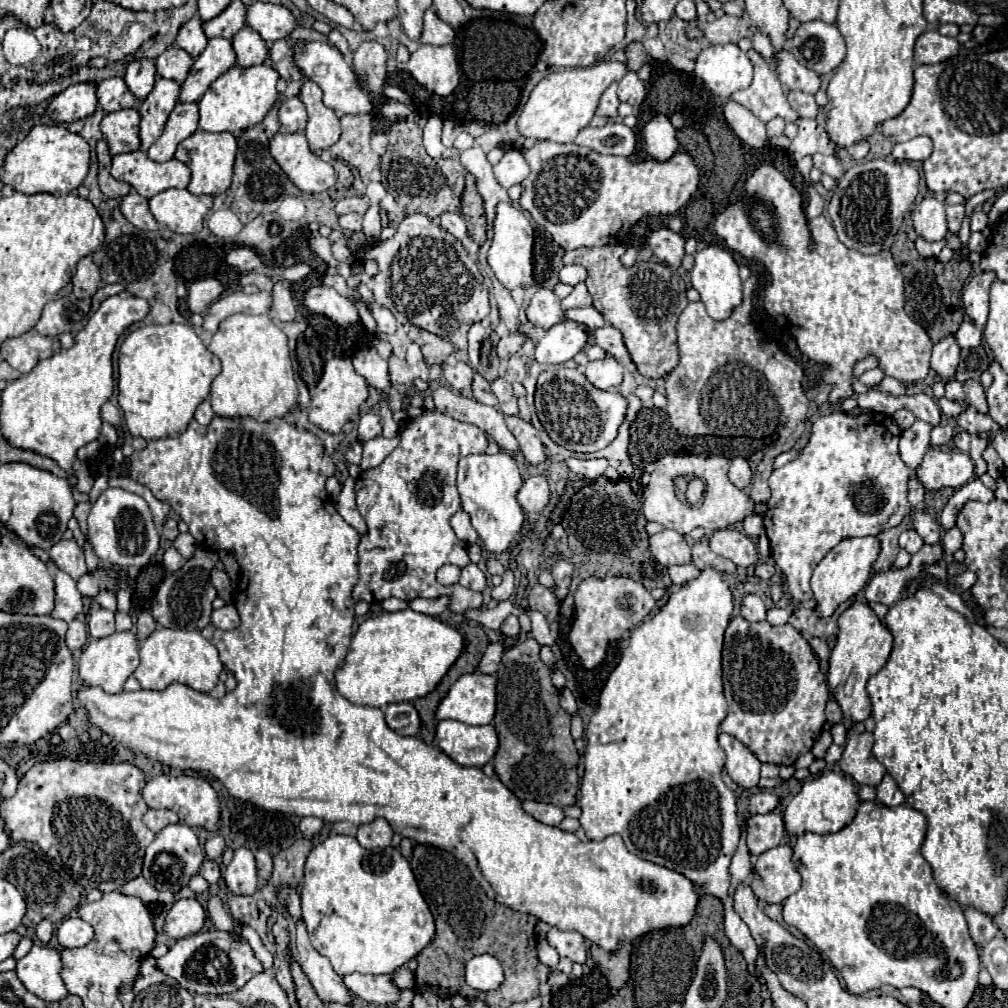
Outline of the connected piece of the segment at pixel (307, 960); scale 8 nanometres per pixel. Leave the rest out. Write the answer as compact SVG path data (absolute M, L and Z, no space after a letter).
M302 920L296 922L296 948L302 956L300 968L308 976L308 980L312 982L316 994L322 1000L334 1000L334 1002L348 1004L350 1002L348 988L344 986L342 978L332 970L330 960L326 956L320 956L314 950L314 946L308 940L306 924Z

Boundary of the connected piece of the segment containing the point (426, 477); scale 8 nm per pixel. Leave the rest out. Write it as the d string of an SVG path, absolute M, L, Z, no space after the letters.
M426 410L406 420L400 426L400 444L398 448L386 456L386 460L372 468L362 472L362 476L356 480L356 504L362 514L362 518L368 524L368 534L360 538L358 544L358 570L360 580L352 592L352 598L358 600L384 600L390 596L396 596L400 600L414 600L414 598L448 598L448 610L462 614L468 608L480 608L482 606L482 594L474 592L470 588L464 588L460 584L452 586L440 586L436 582L436 570L444 564L456 564L456 566L468 566L470 558L466 554L468 544L458 540L450 518L460 510L460 496L456 492L456 470L460 458L468 454L484 454L488 446L488 438L482 430L478 430L472 424L458 422L450 416L444 416L438 410Z

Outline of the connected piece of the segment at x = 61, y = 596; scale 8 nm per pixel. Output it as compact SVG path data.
M56 572L56 606L50 616L72 622L82 612L82 596L66 572Z

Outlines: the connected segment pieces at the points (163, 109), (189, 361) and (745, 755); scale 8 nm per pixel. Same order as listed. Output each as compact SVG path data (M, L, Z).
M156 78L156 84L152 88L152 92L148 94L148 98L142 100L140 106L140 150L146 152L162 134L164 124L174 108L174 104L178 102L178 94L180 94L180 84L176 84L174 80L164 80L164 78Z
M166 324L166 326L142 326L132 330L118 352L118 404L124 410L124 420L132 436L144 440L172 438L184 432L194 416L196 406L210 394L210 382L220 372L220 360L200 342L192 326Z
M720 734L718 736L720 746L726 752L726 772L728 776L742 788L756 788L758 780L760 780L760 762L756 760L756 756L752 756L752 752L748 752L748 748L744 748L744 744L740 744L736 738L728 736L728 734Z

